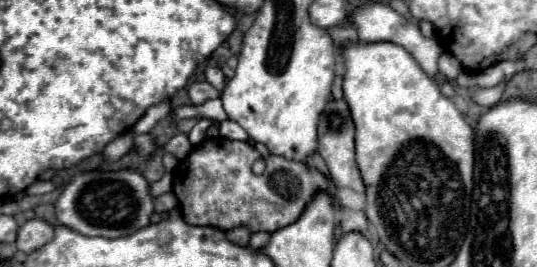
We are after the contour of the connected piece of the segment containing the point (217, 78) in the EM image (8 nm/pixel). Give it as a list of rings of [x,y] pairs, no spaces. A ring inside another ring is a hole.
[[[205,66],[205,78],[207,78],[219,92],[223,92],[223,88],[225,88],[225,76],[223,76],[223,72],[221,72],[219,68],[215,68],[215,66]]]

